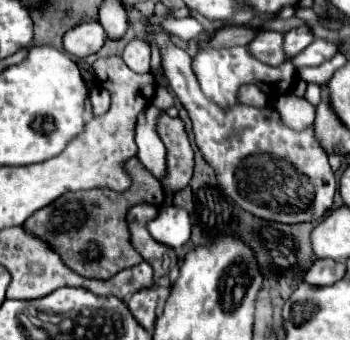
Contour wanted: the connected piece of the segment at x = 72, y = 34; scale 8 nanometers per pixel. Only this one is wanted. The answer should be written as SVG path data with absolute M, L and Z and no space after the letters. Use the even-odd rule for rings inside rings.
M96 21L82 23L64 33L64 49L74 57L84 59L84 57L96 53L102 47L104 39L106 39L106 33L100 23L96 23Z

